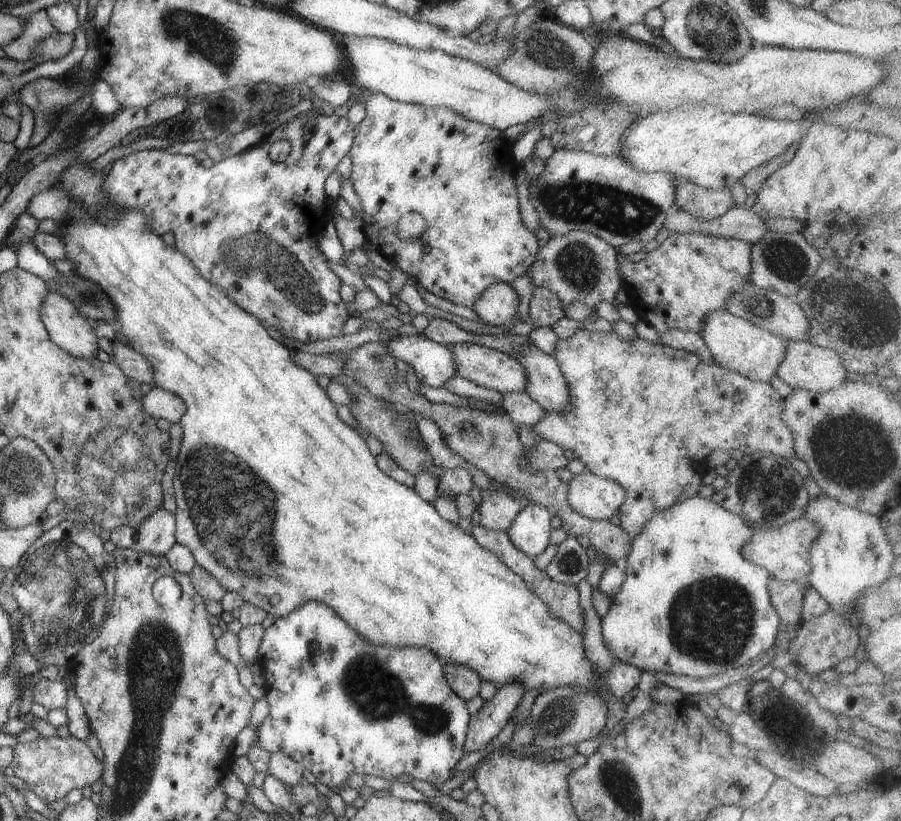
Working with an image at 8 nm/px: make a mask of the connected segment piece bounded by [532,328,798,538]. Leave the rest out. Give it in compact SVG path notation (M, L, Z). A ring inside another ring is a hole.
M587 328L578 329L570 338L558 339L554 345L553 357L559 364L561 373L564 374L565 381L569 386L569 406L564 412L557 413L552 411L545 415L534 425L536 437L548 439L561 446L564 450L570 449L571 452L580 459L588 472L597 474L599 477L618 482L625 488L625 497L622 506L619 508L618 516L620 518L620 527L622 527L632 538L634 538L652 518L653 514L668 508L676 506L678 502L684 502L692 496L698 495L698 490L702 484L702 475L700 468L695 464L701 464L708 458L712 450L731 451L732 449L742 450L745 454L752 452L768 452L780 457L782 460L788 458L798 458L794 452L794 436L788 430L788 426L782 422L782 408L784 408L784 398L776 391L770 383L762 381L753 381L744 378L740 373L730 372L723 369L713 359L712 362L700 358L698 354L689 353L685 350L678 350L663 345L662 343L651 343L640 337L627 341L617 335L614 331L597 333L589 331ZM654 394L656 394L656 440L654 440Z

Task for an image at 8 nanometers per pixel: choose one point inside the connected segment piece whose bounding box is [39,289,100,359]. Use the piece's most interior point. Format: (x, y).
(72, 332)

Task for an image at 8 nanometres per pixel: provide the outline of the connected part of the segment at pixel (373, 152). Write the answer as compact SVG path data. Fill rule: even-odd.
M374 93L363 102L366 117L360 122L359 134L353 138L352 146L347 154L352 159L351 181L354 192L360 199L362 206L363 231L367 236L367 243L375 244L382 255L387 257L395 268L400 268L408 276L416 278L416 282L424 289L433 292L436 296L450 300L454 304L462 304L472 308L479 296L495 281L513 281L516 277L524 275L535 261L540 246L536 235L530 232L522 223L516 184L514 176L518 168L512 162L513 154L511 144L503 136L501 130L488 127L482 123L470 120L455 110L446 107L427 107L416 103L405 103L394 100L382 93ZM409 212L419 212L426 221L425 231L414 242L406 242L397 235L399 218Z

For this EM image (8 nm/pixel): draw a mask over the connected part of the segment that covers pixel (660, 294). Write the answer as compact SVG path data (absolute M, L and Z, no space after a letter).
M671 233L639 262L628 262L627 256L618 252L619 272L628 302L640 321L651 324L658 334L676 328L702 336L706 314L714 310L726 311L728 298L751 283L750 247L747 242L733 238Z

